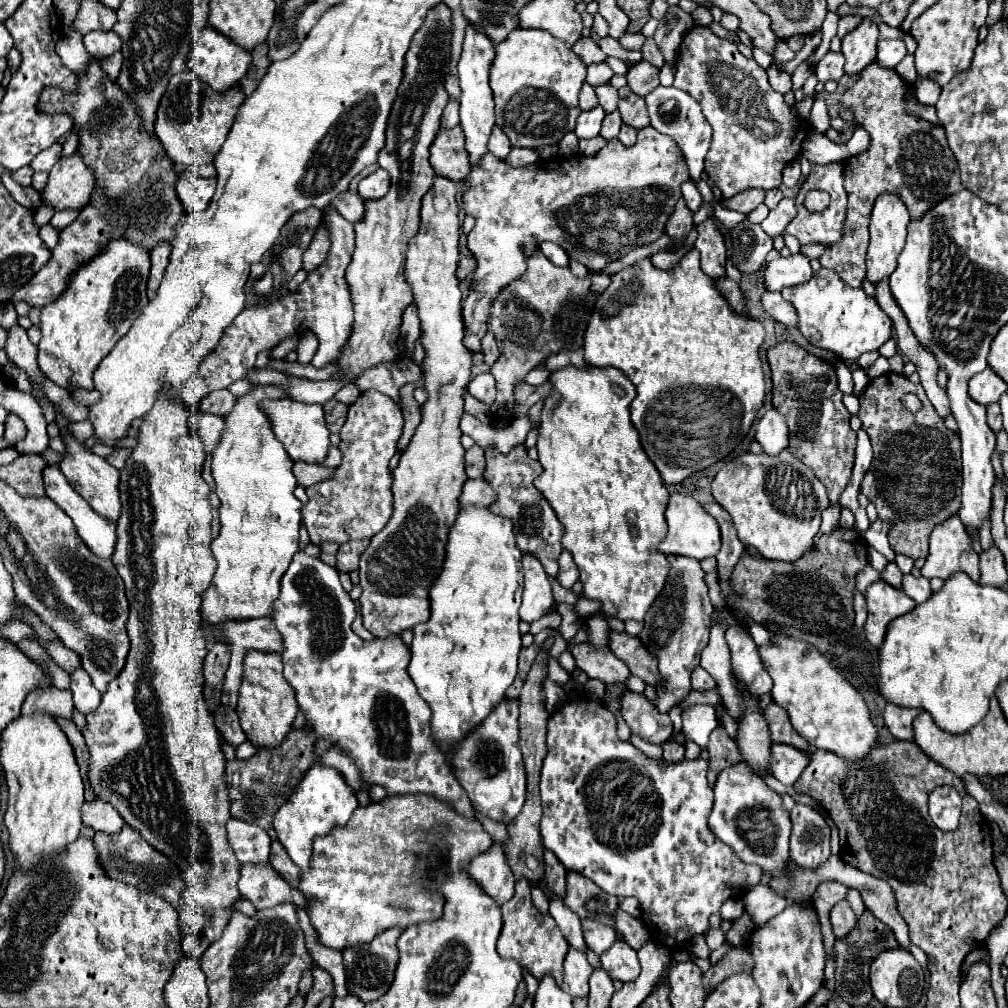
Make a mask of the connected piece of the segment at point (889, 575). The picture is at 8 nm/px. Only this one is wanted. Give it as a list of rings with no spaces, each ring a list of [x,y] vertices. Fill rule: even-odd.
[[[889,562],[887,566],[885,566],[885,570],[881,572],[881,578],[887,582],[887,584],[891,584],[893,588],[901,588],[901,578],[903,578],[903,574],[901,574],[901,570],[897,568],[897,564],[895,562]]]

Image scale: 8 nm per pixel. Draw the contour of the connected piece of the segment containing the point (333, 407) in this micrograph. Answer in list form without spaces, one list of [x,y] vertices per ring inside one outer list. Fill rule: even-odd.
[[[333,398],[333,400],[325,402],[323,408],[325,408],[325,420],[327,420],[329,432],[339,432],[345,422],[345,416],[347,416],[347,406]]]

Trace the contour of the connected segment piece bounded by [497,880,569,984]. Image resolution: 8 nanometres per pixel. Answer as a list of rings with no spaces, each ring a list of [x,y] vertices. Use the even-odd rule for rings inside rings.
[[[519,880],[515,884],[515,896],[513,896],[513,900],[509,900],[501,906],[501,914],[503,914],[503,928],[501,928],[501,934],[499,934],[499,940],[497,940],[499,956],[507,958],[507,960],[517,960],[537,980],[545,972],[551,972],[555,982],[561,984],[561,980],[563,980],[563,960],[569,952],[569,944],[563,938],[561,930],[557,928],[555,920],[549,914],[541,914],[533,906],[531,884],[527,880]]]

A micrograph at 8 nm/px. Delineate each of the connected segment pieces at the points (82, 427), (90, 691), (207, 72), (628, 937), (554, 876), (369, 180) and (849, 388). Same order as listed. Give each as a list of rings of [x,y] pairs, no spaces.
[[[73,422],[73,424],[69,424],[69,430],[71,430],[73,436],[75,436],[77,440],[81,440],[81,442],[85,442],[85,440],[91,436],[91,432],[93,432],[93,428],[91,428],[89,422]]]
[[[77,668],[71,674],[71,692],[73,692],[75,708],[81,714],[91,714],[97,710],[97,706],[101,702],[101,692],[97,692],[97,688],[93,688],[89,674],[83,672],[83,668]]]
[[[205,28],[199,36],[199,40],[193,44],[193,50],[189,54],[189,68],[195,72],[195,76],[209,84],[215,92],[225,92],[239,84],[239,80],[245,76],[247,68],[251,64],[251,54],[243,48],[237,48],[227,36],[221,36],[219,32],[213,32],[213,28]]]
[[[617,910],[617,930],[621,932],[623,940],[633,948],[633,950],[639,950],[647,940],[649,940],[649,932],[647,928],[643,926],[641,920],[625,914],[623,910]]]
[[[545,850],[545,856],[543,856],[543,862],[545,862],[545,884],[547,884],[547,890],[553,892],[555,896],[563,898],[565,896],[565,868],[561,868],[561,862],[557,862],[557,858]]]
[[[377,168],[373,174],[365,176],[359,182],[359,194],[363,200],[381,198],[389,192],[389,174],[383,168]]]
[[[837,360],[835,362],[835,374],[837,374],[837,384],[839,384],[839,390],[843,394],[853,394],[853,380],[851,380],[851,370],[841,362]]]

